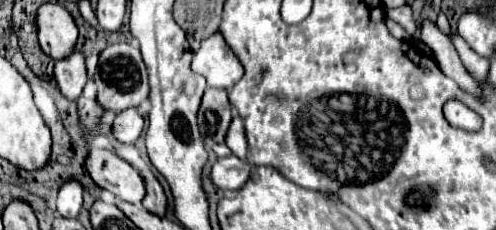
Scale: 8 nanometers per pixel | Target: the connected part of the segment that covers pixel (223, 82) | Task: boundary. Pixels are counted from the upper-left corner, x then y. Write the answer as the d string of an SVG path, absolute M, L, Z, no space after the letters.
M220 33L210 35L202 41L200 49L192 59L192 71L202 75L208 87L216 89L230 89L244 75L244 67L230 51Z

